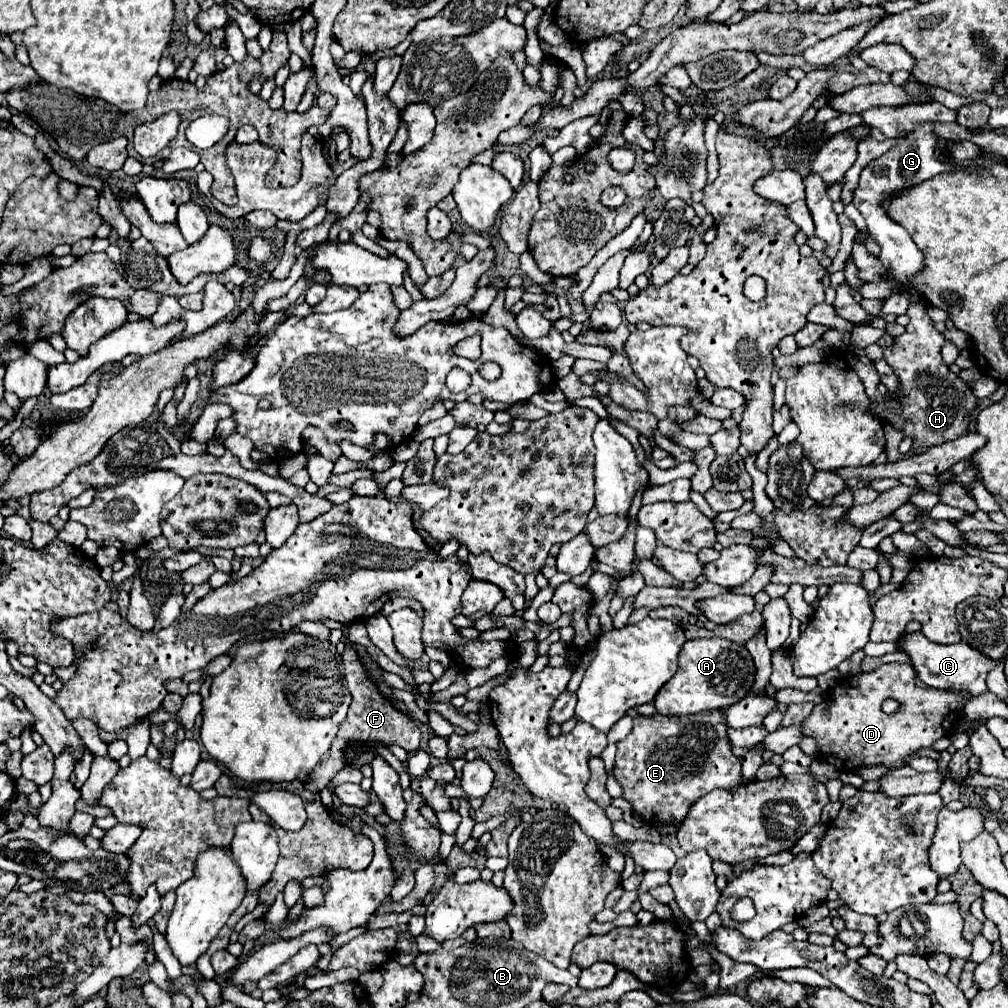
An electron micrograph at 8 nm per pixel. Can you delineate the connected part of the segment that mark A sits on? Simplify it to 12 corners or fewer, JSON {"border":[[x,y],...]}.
{"border":[[692,639],[658,691],[660,715],[726,709],[754,685],[748,649]]}

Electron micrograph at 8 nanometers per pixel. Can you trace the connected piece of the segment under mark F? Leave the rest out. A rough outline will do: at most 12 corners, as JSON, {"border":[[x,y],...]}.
{"border":[[342,653],[352,705],[310,791],[322,791],[356,743],[420,745],[420,729]]}

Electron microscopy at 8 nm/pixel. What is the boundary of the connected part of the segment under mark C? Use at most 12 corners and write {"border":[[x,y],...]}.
{"border":[[902,633],[898,651],[936,689],[988,691],[998,665],[968,643],[938,645]]}

